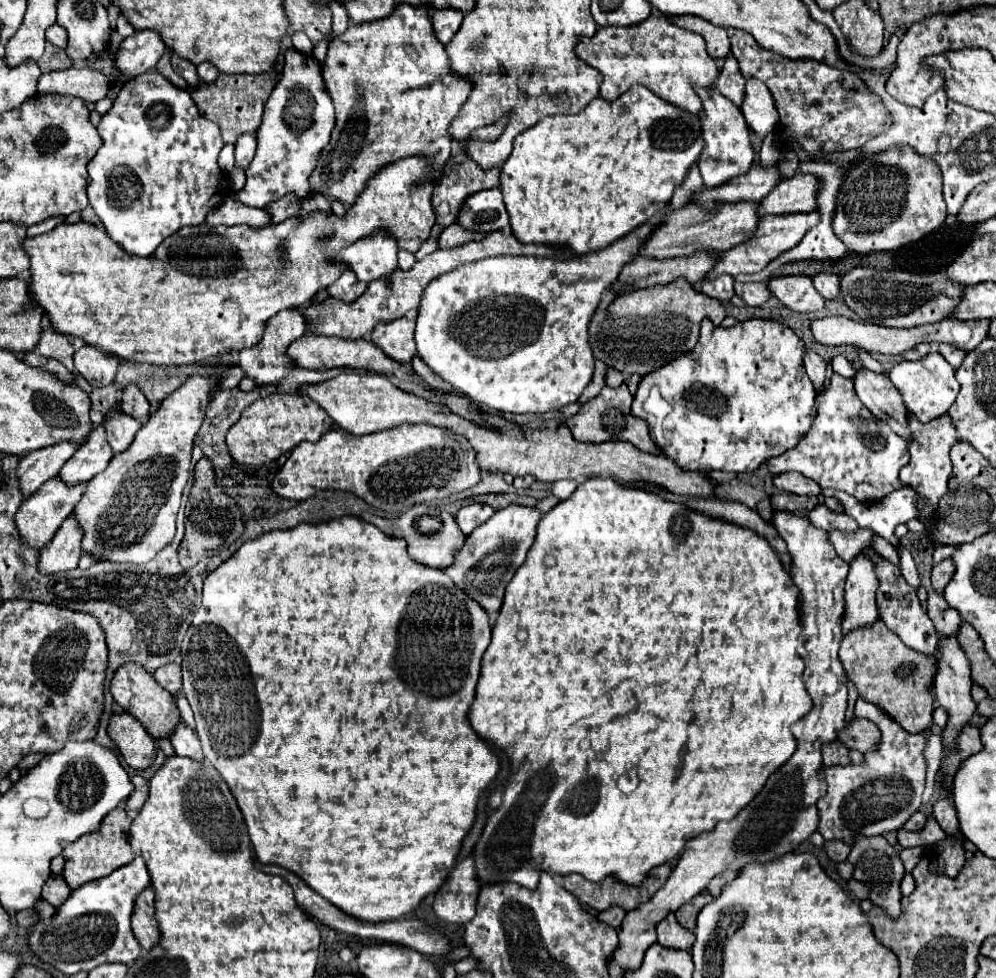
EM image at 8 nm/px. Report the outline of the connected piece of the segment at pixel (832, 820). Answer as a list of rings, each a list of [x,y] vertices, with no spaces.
[[[857,698],[855,716],[867,718],[881,728],[881,744],[877,750],[865,754],[863,764],[847,764],[847,766],[831,766],[823,768],[823,776],[827,780],[827,794],[817,802],[819,808],[819,832],[825,840],[843,840],[845,844],[853,844],[857,836],[877,836],[891,830],[899,830],[911,814],[915,814],[921,806],[921,796],[925,788],[925,760],[921,756],[927,738],[923,734],[909,734],[895,720],[887,718],[879,706]]]

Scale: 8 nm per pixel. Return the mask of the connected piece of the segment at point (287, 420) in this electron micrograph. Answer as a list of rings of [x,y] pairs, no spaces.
[[[271,394],[251,404],[239,422],[227,432],[227,446],[233,460],[241,466],[261,466],[277,460],[281,454],[293,450],[299,442],[317,442],[333,428],[329,414],[303,394]]]

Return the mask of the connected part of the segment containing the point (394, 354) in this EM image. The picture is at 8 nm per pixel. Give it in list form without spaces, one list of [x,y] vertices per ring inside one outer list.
[[[399,318],[391,324],[379,324],[379,328],[375,328],[375,332],[371,334],[371,342],[383,348],[383,352],[395,362],[409,364],[417,354],[415,320]]]

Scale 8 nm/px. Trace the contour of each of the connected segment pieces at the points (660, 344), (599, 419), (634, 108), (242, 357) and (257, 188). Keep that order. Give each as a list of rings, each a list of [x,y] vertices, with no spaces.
[[[675,280],[665,286],[651,286],[643,290],[627,290],[605,310],[595,310],[589,322],[589,346],[595,360],[617,368],[621,374],[645,376],[685,352],[691,352],[699,340],[703,318],[709,318],[715,326],[719,326],[725,318],[725,308],[719,300],[697,292],[687,280]]]
[[[625,382],[619,388],[607,388],[605,386],[593,400],[589,400],[587,404],[581,406],[577,416],[571,416],[571,420],[565,420],[565,424],[577,442],[599,444],[599,442],[609,442],[609,440],[625,440],[643,452],[661,454],[657,444],[651,440],[647,420],[631,414],[631,400],[633,400],[633,396],[627,390]]]
[[[633,84],[623,96],[619,96],[619,100],[607,102],[603,98],[595,98],[579,114],[543,118],[541,122],[527,128],[525,132],[521,132],[513,140],[513,152],[501,168],[501,192],[503,192],[503,200],[505,200],[505,206],[507,206],[509,218],[511,218],[513,234],[521,242],[543,242],[543,244],[549,244],[549,246],[569,246],[575,254],[587,254],[587,252],[607,248],[615,240],[633,232],[635,228],[643,226],[657,212],[665,210],[665,206],[669,204],[669,200],[675,194],[675,188],[687,178],[689,168],[701,158],[703,148],[705,148],[705,142],[703,142],[703,130],[701,130],[699,116],[693,116],[691,112],[685,112],[683,108],[679,108],[675,104],[663,102],[659,96],[655,96],[651,90],[647,90],[639,84]]]
[[[281,310],[275,318],[271,318],[267,322],[267,328],[265,328],[265,334],[263,334],[261,342],[239,352],[239,368],[245,372],[247,378],[255,380],[257,386],[275,384],[275,382],[283,380],[291,370],[297,368],[297,364],[291,362],[291,356],[287,354],[287,348],[295,340],[299,340],[303,334],[305,334],[305,320],[303,320],[301,312],[299,310]]]
[[[289,50],[285,54],[281,80],[265,104],[263,122],[257,130],[257,152],[247,168],[247,184],[233,192],[233,198],[253,208],[265,208],[287,194],[295,194],[299,200],[307,198],[311,192],[309,176],[331,140],[333,126],[333,100],[325,90],[321,66],[315,58]]]

